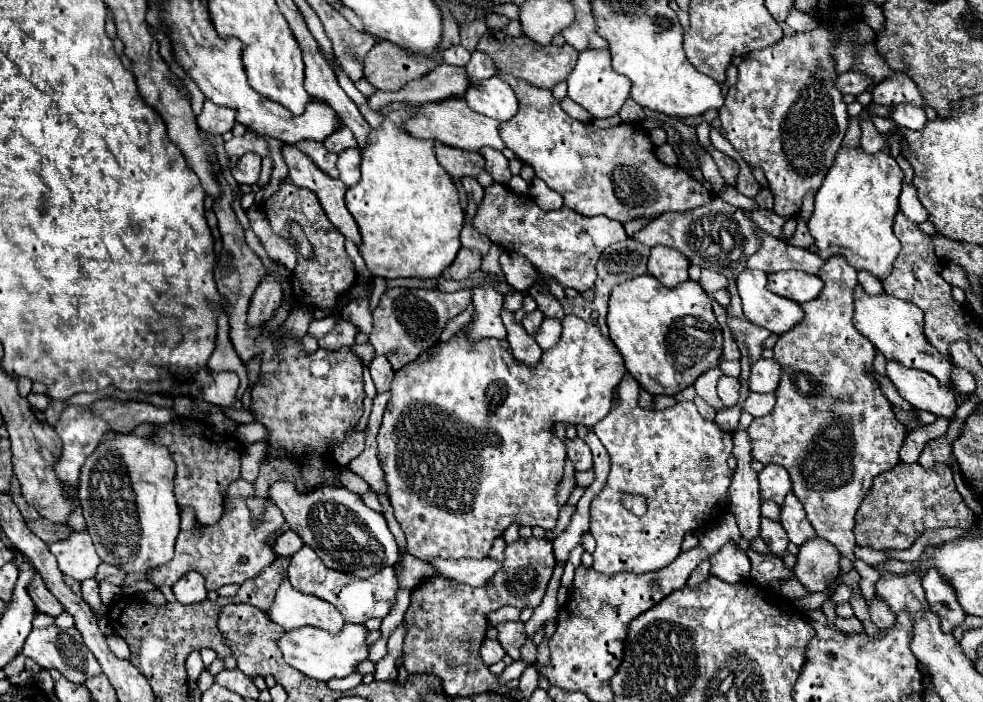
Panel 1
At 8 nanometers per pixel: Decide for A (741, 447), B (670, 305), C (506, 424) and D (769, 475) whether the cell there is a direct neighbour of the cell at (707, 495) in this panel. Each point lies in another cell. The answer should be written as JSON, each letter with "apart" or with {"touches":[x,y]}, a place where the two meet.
{"A":{"touches":[727,491]},"B":{"touches":[634,378]},"C":{"touches":[603,417]},"D":"apart"}

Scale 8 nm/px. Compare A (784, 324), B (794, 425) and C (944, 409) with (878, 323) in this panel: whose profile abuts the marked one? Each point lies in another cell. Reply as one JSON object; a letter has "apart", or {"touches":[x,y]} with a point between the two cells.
{"A":"apart","B":{"touches":[855,326]},"C":{"touches":[922,370]}}

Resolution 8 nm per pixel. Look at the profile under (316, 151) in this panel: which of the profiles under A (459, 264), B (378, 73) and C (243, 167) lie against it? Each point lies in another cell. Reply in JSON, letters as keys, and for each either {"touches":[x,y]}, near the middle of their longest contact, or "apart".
{"A":"apart","B":"apart","C":"apart"}

